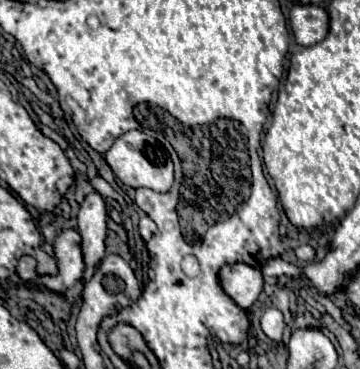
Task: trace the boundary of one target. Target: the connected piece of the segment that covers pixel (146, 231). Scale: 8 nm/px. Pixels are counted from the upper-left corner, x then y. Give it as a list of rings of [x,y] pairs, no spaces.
[[[141,215],[141,221],[139,221],[139,231],[141,231],[141,237],[145,239],[145,241],[149,241],[151,239],[151,235],[155,233],[155,229],[157,229],[157,225],[153,223],[153,219],[149,217],[149,215]]]

